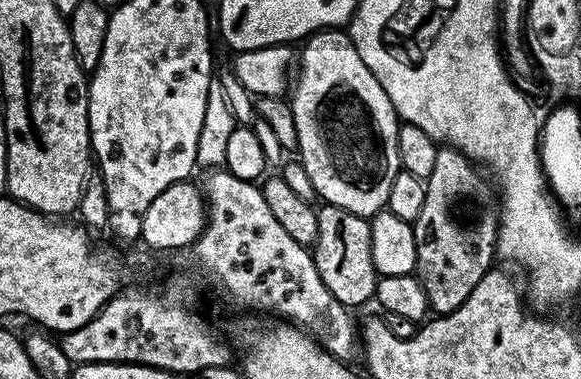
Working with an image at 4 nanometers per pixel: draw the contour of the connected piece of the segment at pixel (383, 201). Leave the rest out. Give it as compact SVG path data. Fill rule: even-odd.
M325 28L302 41L301 48L303 53L297 56L299 81L294 81L289 92L293 122L297 122L297 160L303 164L320 201L370 218L386 209L389 186L393 186L393 178L401 171L397 154L399 114L373 70L361 62L361 54L357 54L346 31Z

